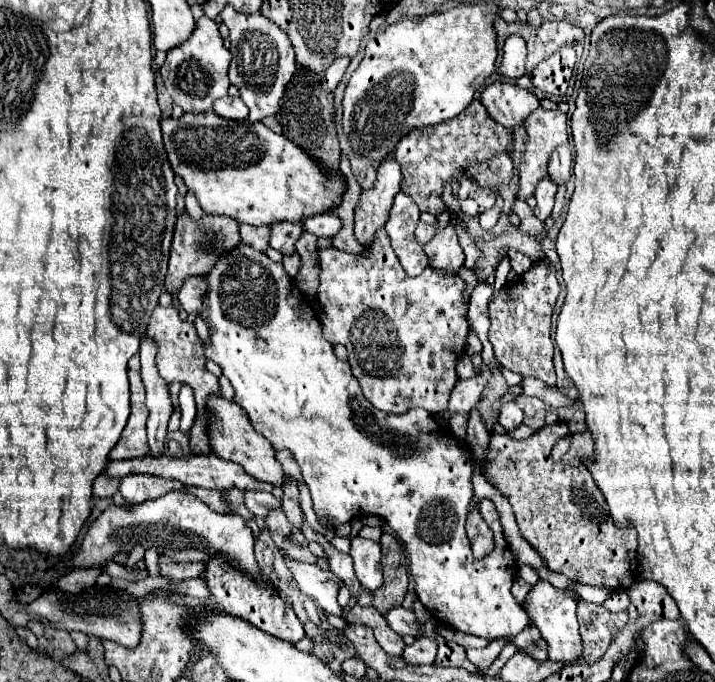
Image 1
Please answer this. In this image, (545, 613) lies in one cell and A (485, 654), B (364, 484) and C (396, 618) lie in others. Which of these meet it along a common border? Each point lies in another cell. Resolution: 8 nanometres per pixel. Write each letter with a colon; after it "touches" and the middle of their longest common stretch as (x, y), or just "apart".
A: apart
B: touches (527, 614)
C: apart

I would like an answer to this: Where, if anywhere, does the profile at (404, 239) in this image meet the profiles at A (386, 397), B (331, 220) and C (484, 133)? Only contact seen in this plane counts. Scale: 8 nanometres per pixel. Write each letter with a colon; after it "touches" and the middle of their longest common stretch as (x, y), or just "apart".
A: touches (399, 259)
B: apart
C: touches (412, 199)

